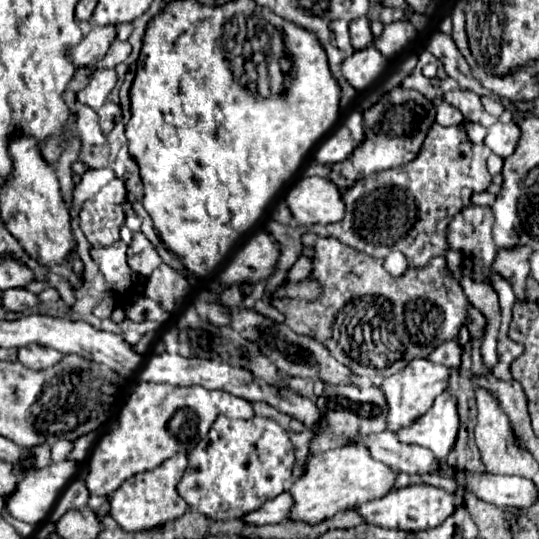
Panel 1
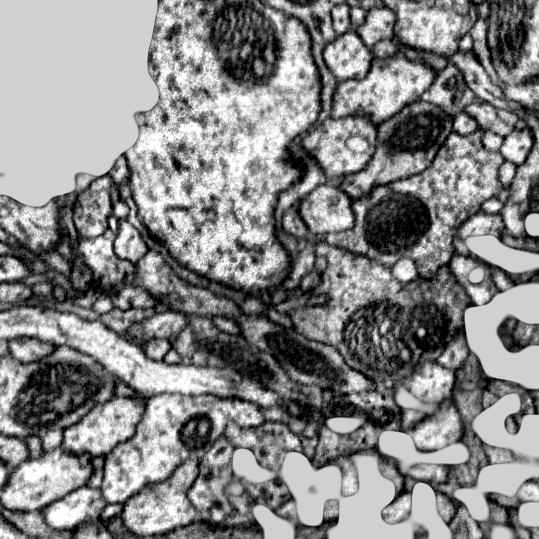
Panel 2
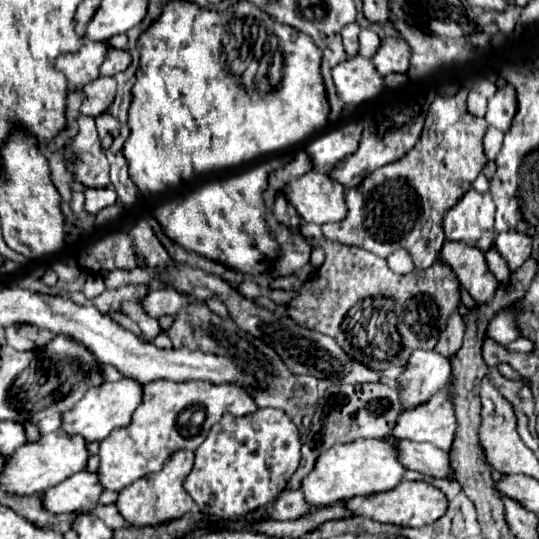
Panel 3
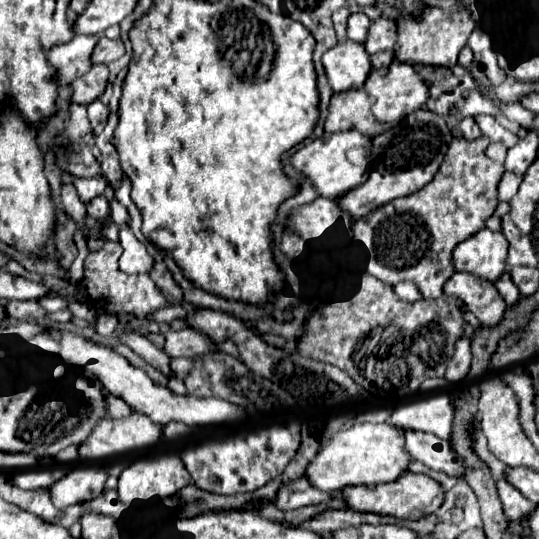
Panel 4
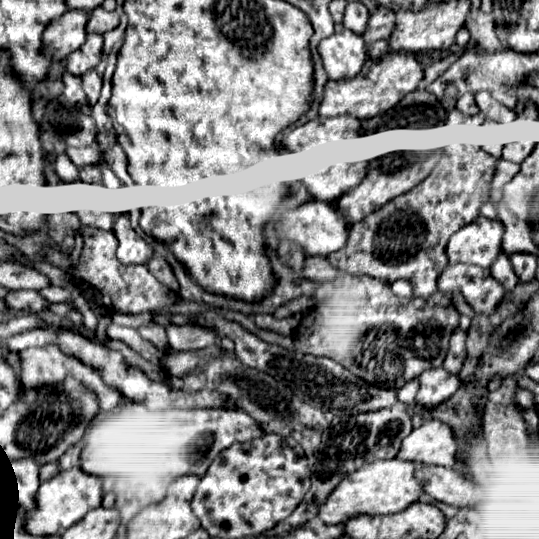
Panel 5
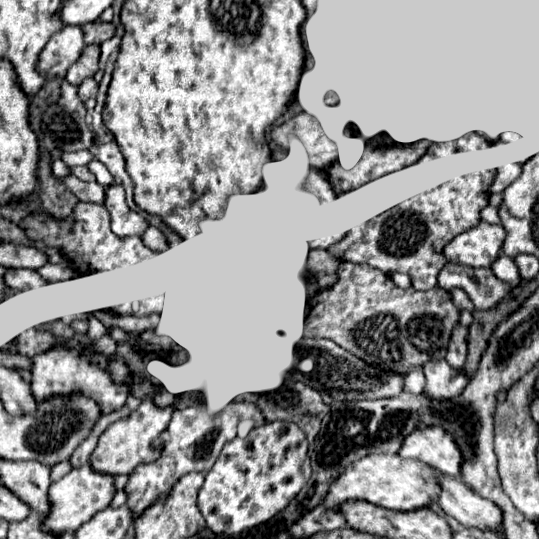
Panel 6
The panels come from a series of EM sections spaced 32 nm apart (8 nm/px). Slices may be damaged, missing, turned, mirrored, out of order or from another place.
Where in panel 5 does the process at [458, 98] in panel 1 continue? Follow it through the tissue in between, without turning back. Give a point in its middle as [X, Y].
[493, 111]

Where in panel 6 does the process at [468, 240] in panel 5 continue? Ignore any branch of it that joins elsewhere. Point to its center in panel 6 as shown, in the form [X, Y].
[480, 246]

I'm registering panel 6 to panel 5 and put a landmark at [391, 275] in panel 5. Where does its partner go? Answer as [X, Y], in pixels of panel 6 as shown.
[392, 267]

